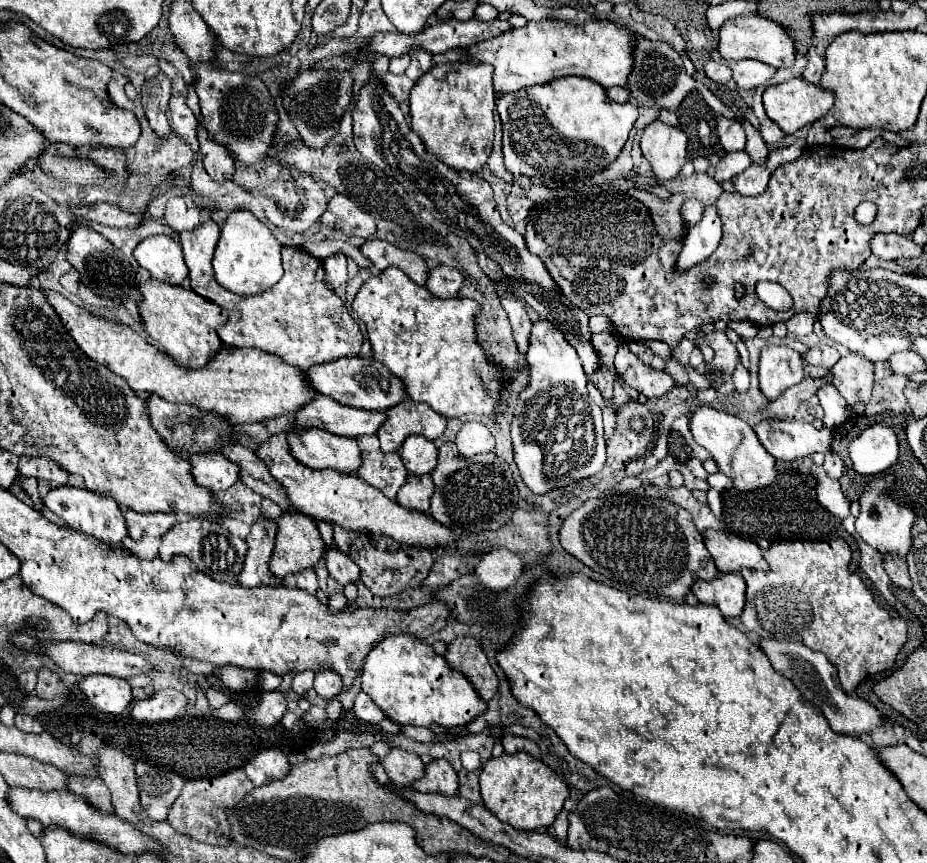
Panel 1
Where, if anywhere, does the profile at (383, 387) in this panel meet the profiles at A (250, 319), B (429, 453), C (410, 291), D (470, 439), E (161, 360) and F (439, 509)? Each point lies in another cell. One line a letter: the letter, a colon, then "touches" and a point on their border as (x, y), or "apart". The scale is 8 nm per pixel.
A: touches (331, 361)
B: apart
C: touches (392, 374)
D: apart
E: touches (311, 383)
F: apart

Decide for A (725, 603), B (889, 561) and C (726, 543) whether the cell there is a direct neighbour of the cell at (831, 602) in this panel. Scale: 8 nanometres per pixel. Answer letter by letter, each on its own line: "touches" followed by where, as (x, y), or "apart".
A: touches (745, 592)
B: apart
C: touches (759, 570)

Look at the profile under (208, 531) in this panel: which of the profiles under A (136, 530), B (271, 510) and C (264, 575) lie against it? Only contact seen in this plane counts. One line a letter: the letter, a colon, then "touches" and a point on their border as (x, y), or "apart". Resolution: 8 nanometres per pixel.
A: touches (169, 529)
B: apart
C: touches (243, 561)

